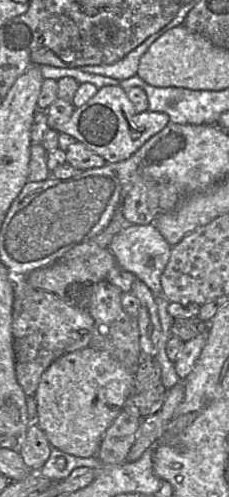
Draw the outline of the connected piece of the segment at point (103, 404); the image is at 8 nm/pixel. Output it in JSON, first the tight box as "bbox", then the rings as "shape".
{"bbox":[35,347,135,458],"shape":[[[86,347],[56,359],[42,374],[35,392],[35,423],[44,432],[51,447],[70,455],[88,458],[97,455],[106,430],[121,413],[134,386],[135,370],[127,369],[107,351]]]}

